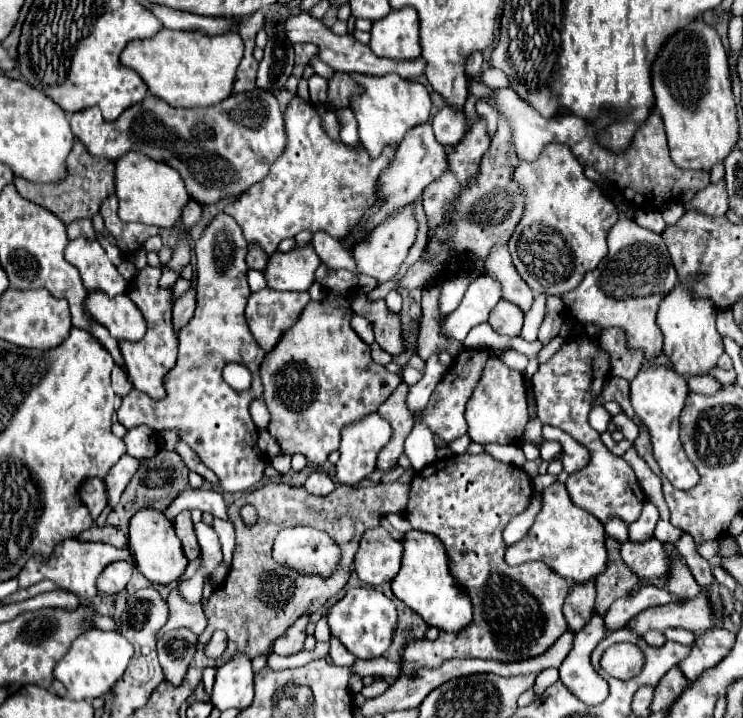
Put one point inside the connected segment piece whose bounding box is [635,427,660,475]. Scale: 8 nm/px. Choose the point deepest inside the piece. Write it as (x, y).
(642, 444)

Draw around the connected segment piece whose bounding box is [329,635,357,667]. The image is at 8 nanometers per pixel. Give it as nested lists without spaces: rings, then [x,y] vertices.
[[[331,635],[331,659],[335,661],[335,665],[341,665],[341,667],[351,667],[355,661],[357,661],[357,657],[351,657],[351,653],[347,653],[347,649],[343,649],[343,645],[341,645],[341,641],[337,639],[337,637],[333,637]]]

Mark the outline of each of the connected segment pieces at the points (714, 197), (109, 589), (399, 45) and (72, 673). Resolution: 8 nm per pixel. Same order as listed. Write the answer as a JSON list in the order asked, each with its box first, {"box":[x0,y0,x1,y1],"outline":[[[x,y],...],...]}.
[{"box":[685,179,727,217],"outline":[[[723,179],[717,183],[709,183],[707,189],[701,189],[691,203],[685,203],[685,209],[699,209],[711,217],[725,215],[727,205],[727,189],[723,185]]]},{"box":[97,561,133,595],"outline":[[[115,561],[115,563],[107,565],[107,569],[103,569],[103,573],[99,575],[97,589],[101,593],[109,593],[109,595],[123,591],[131,579],[131,571],[133,571],[133,567],[127,565],[127,561]]]},{"box":[371,7,421,61],"outline":[[[405,7],[391,11],[387,17],[373,23],[371,51],[385,59],[409,61],[421,55],[419,45],[419,17],[415,9]]]},{"box":[55,629,133,701],"outline":[[[91,629],[77,637],[69,649],[69,653],[57,663],[55,679],[59,679],[69,697],[75,701],[93,701],[95,697],[103,697],[109,689],[119,681],[125,673],[125,667],[133,655],[133,647],[121,633]]]}]

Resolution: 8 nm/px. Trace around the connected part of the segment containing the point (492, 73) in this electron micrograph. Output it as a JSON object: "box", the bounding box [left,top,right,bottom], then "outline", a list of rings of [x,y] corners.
{"box":[481,69,511,89],"outline":[[[497,69],[483,71],[481,73],[481,79],[483,79],[483,83],[487,83],[493,89],[497,89],[497,87],[507,87],[509,89],[511,87],[511,81],[507,81],[507,75],[499,75]]]}

